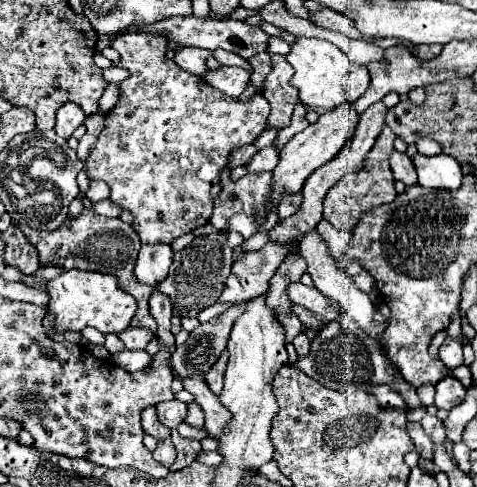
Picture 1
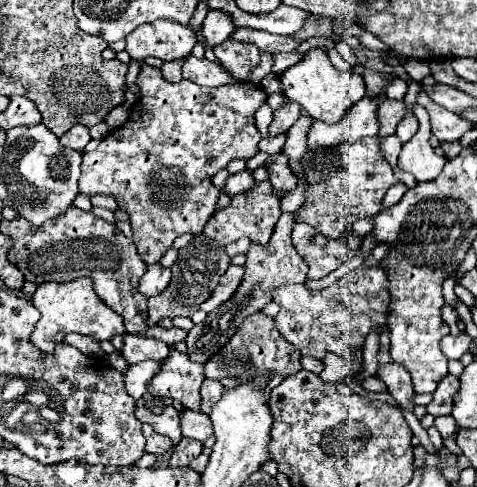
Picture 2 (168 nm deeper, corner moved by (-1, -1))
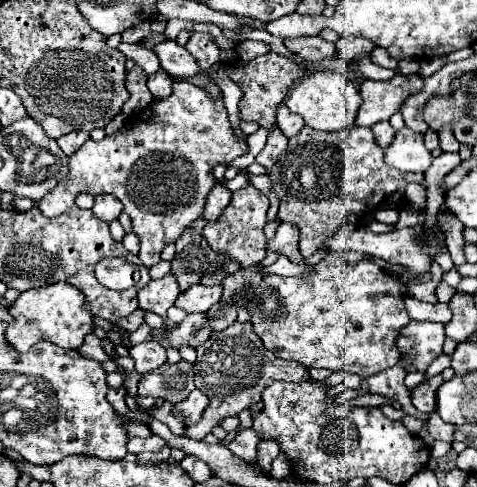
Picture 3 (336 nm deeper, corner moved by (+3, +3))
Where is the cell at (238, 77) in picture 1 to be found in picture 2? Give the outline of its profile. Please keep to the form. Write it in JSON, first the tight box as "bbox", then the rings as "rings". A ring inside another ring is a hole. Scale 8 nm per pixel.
{"bbox":[183,54,235,88],"rings":[[[191,54],[183,58],[183,78],[209,88],[235,82],[219,64],[213,64],[207,58],[195,58]]]}

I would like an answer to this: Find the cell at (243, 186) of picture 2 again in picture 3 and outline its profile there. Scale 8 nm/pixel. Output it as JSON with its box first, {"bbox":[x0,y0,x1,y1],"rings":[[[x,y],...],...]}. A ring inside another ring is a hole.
{"bbox":[203,182,231,220],"rings":[[[217,182],[215,188],[211,190],[209,198],[207,198],[207,206],[203,210],[203,218],[205,220],[217,220],[219,214],[227,208],[229,200],[231,200],[231,190],[223,184],[223,182]]]}

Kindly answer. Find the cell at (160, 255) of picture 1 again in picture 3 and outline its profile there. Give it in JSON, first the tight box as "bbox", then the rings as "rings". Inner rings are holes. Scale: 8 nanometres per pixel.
{"bbox":[137,274,179,316],"rings":[[[167,274],[163,278],[151,280],[147,286],[143,286],[137,294],[137,300],[143,310],[165,316],[165,312],[173,306],[177,296],[179,296],[177,280],[173,274]]]}

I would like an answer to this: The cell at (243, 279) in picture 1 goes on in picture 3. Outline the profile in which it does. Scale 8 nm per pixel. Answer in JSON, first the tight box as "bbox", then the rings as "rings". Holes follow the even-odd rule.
{"bbox":[175,284,223,312],"rings":[[[195,284],[193,288],[185,290],[177,300],[175,306],[183,308],[187,312],[207,312],[215,302],[219,302],[223,294],[221,284],[217,286],[203,286],[203,284]]]}

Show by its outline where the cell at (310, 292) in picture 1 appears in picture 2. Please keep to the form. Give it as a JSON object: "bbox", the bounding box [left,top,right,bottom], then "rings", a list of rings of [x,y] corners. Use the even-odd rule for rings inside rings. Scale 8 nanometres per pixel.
{"bbox":[273,266,389,360],"rings":[[[361,266],[323,290],[309,290],[305,284],[275,288],[273,302],[277,302],[281,310],[273,320],[281,338],[295,346],[301,356],[323,360],[325,352],[333,352],[337,356],[351,358],[351,354],[363,350],[367,334],[373,330],[383,334],[387,330],[389,300],[385,270],[381,266]]]}

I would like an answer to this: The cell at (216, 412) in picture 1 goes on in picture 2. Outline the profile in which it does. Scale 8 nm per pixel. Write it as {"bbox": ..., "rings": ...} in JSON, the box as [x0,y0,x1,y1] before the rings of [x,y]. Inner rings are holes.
{"bbox":[151,350,203,410],"rings":[[[173,350],[165,360],[165,366],[151,378],[151,396],[171,398],[185,408],[199,410],[199,388],[203,384],[203,366],[193,364],[185,354]]]}

